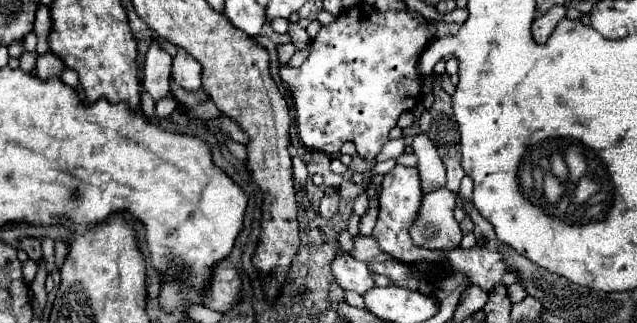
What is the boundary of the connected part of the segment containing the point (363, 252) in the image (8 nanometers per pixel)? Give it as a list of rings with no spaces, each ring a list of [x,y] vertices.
[[[357,236],[355,238],[355,250],[351,252],[353,258],[363,260],[363,262],[371,262],[371,260],[389,260],[389,256],[379,250],[379,244],[375,244],[375,238],[371,236]]]

